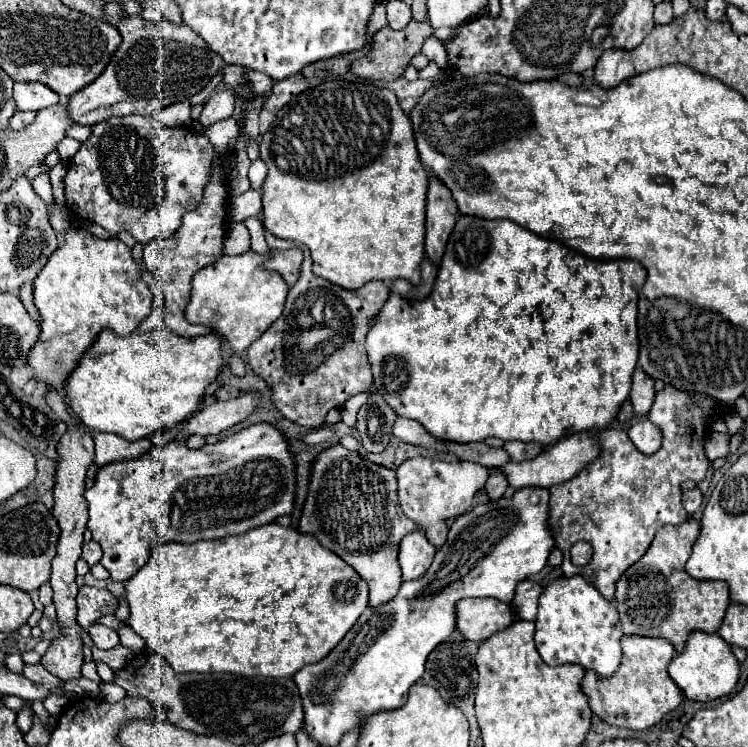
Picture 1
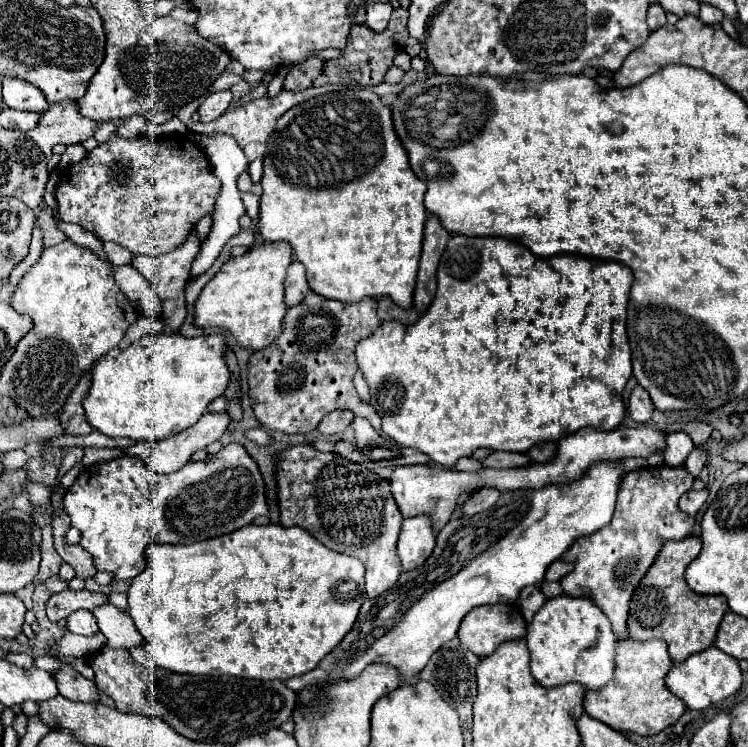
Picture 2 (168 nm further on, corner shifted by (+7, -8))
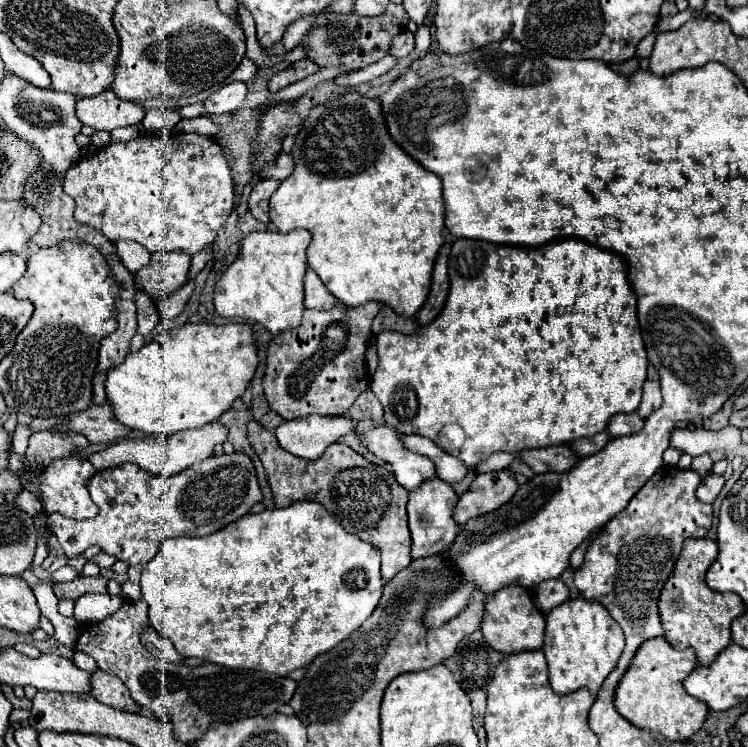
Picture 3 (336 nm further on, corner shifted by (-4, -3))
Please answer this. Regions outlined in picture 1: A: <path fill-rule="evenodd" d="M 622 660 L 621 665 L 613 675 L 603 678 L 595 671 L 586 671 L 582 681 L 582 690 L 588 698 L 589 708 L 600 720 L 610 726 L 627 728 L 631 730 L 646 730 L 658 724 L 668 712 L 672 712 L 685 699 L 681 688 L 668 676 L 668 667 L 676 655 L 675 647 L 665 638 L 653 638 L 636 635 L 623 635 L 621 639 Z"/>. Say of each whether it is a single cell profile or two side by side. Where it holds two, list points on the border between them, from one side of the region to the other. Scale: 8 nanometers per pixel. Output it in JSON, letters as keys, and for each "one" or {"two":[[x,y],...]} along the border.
{"A":"one"}

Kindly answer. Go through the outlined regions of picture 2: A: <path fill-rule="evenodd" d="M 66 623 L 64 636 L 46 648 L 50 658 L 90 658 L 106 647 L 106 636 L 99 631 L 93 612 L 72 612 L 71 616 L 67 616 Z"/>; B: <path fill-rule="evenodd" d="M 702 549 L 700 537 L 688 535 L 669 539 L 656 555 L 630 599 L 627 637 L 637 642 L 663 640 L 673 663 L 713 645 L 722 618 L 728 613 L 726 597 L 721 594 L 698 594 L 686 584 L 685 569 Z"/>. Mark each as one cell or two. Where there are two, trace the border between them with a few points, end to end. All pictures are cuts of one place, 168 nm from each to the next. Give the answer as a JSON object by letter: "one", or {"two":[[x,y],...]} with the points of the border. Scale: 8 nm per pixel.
{"A":{"two":[[98,630],[93,636],[84,636],[67,631]]},"B":"one"}

